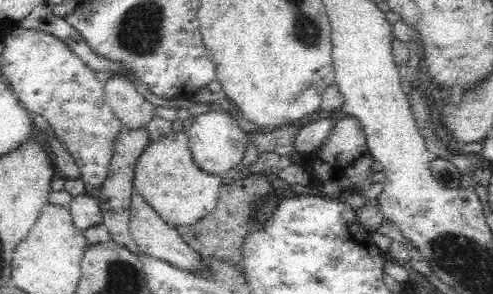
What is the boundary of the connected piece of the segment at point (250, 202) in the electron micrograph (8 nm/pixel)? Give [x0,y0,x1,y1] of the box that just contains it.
[176,175,281,268]

